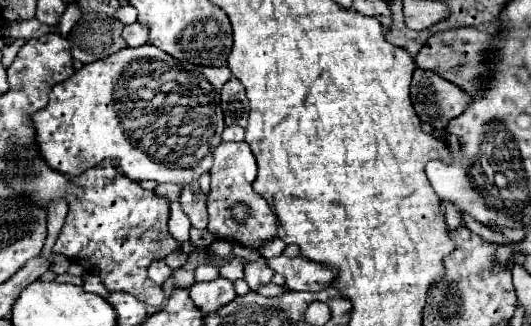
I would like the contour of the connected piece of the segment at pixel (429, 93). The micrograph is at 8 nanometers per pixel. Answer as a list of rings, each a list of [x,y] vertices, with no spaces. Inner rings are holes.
[[[415,69],[411,83],[411,101],[423,123],[445,131],[449,121],[459,117],[473,99],[461,87],[447,79],[441,79],[433,71]]]

